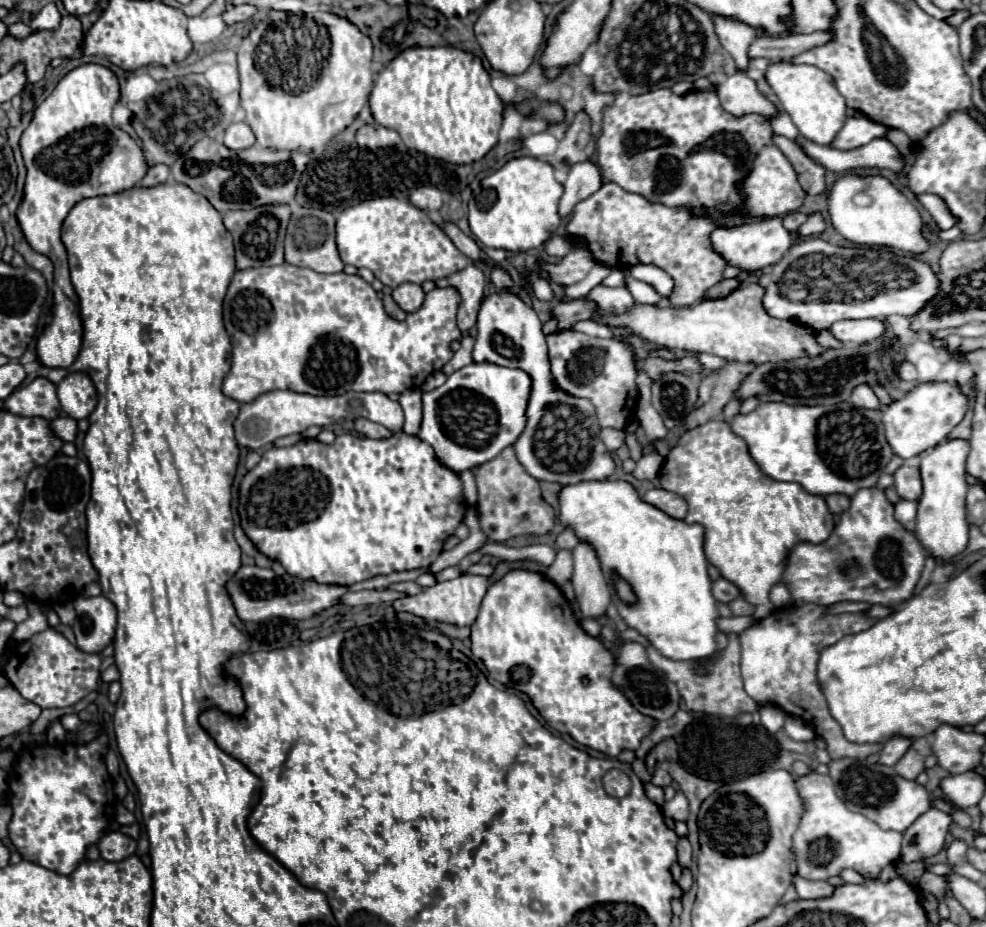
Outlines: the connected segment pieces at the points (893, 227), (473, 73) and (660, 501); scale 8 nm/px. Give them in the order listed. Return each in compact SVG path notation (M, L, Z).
M846 174L840 180L834 182L830 188L830 198L828 198L828 210L830 210L830 220L832 226L850 242L854 244L866 244L866 246L890 246L902 252L910 254L922 254L930 248L930 242L922 234L922 218L916 206L886 178L882 176L856 176L856 174Z
M452 46L410 48L376 78L370 94L372 116L396 130L408 148L450 164L482 160L498 142L504 104L490 86L482 60Z
M654 488L654 490L648 490L644 494L644 502L656 506L658 510L666 512L668 516L676 518L676 520L684 520L686 516L686 502L684 498L680 498L678 494L672 494L668 490L662 490L662 488Z

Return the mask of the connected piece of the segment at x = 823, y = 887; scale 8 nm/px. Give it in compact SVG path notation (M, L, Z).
M798 874L794 876L792 884L794 884L800 898L822 898L824 894L832 894L832 890L834 890L834 886L830 886L828 882L806 880L806 878L798 876Z

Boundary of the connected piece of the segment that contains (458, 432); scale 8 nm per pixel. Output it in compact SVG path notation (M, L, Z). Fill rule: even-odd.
M490 362L468 364L460 370L456 370L452 376L448 376L448 380L440 388L422 394L424 420L422 420L418 438L434 448L440 464L444 464L446 468L450 468L458 474L464 470L474 470L474 468L490 462L492 458L496 458L504 448L512 446L516 442L516 438L522 434L522 430L526 426L524 412L526 412L528 396L530 396L530 378L522 370L504 368L504 366L496 366ZM466 404L470 404L472 408L468 410Z

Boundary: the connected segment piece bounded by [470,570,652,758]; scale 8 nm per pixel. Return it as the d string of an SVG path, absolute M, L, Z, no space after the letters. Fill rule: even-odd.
M512 570L502 580L494 582L482 600L476 622L472 624L470 640L472 654L484 662L492 678L528 694L536 710L554 730L570 734L582 746L594 748L614 758L622 750L636 750L640 746L640 740L652 728L652 718L636 714L624 694L620 694L620 690L616 690L616 686L608 682L608 678L612 676L614 656L604 648L598 638L592 638L582 630L568 600L542 574L528 570ZM582 676L590 680L588 686L582 684Z

